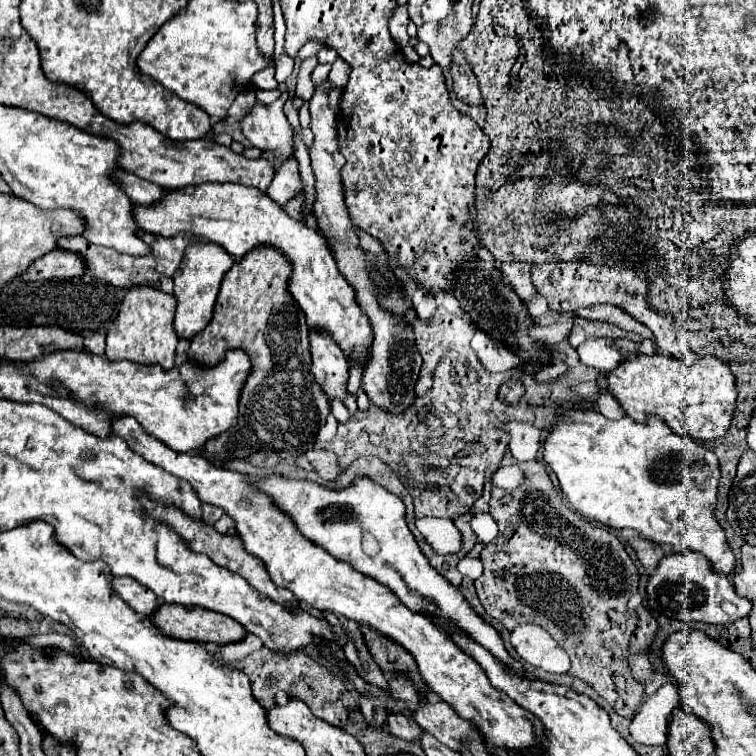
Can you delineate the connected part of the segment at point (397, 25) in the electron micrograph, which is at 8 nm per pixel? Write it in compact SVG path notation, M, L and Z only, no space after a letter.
M398 6L390 18L390 34L392 38L396 40L396 44L400 48L406 48L408 42L410 42L410 36L406 32L410 24L410 18L408 18L408 6Z

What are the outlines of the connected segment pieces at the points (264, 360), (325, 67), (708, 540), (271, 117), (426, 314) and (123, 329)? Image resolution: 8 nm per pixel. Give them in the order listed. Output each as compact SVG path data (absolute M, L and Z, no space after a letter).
M258 246L252 248L246 258L240 258L224 276L220 294L216 298L214 316L210 324L198 332L190 340L188 356L204 366L214 366L224 358L224 350L230 348L244 348L250 352L254 370L244 386L240 398L240 416L238 426L214 438L214 442L206 442L204 452L210 462L216 466L226 466L232 458L248 458L254 452L276 452L280 460L292 462L300 454L312 450L320 428L326 424L330 404L318 384L314 382L312 374L312 358L310 358L310 330L306 324L306 316L300 306L294 304L294 298L288 292L288 280L292 274L292 264L284 254L278 254L274 246Z
M318 64L311 74L311 80L315 87L321 85L328 78L330 72L330 64Z
M560 408L556 424L558 426L550 428L544 442L544 462L548 462L548 466L558 476L560 488L564 490L564 496L574 510L612 528L632 528L652 542L670 544L674 552L700 552L710 560L714 570L722 574L734 572L736 558L726 542L722 526L714 518L720 466L712 450L696 440L674 434L654 414L650 414L646 422L636 422L630 416L610 420L596 410Z
M284 92L268 106L256 104L242 120L242 132L252 142L252 146L274 154L280 162L294 158L294 130L282 110L286 100L288 94Z
M429 292L424 293L422 302L415 307L417 316L424 321L430 321L432 315L435 313L437 304L435 296Z
M154 286L132 288L120 304L118 318L110 324L106 336L106 356L110 360L130 360L136 364L160 364L164 370L170 370L174 366L178 344L178 336L172 326L174 310L176 298L172 294L166 294Z

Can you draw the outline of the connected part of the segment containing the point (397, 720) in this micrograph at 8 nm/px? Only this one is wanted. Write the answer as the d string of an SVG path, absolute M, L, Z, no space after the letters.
M388 712L388 728L394 736L398 736L402 740L408 740L408 742L416 742L416 740L422 738L422 728L414 720L410 720L402 714Z

